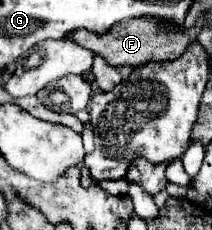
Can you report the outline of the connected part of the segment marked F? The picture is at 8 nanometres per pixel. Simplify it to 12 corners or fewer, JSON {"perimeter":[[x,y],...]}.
{"perimeter":[[127,19],[71,37],[111,65],[177,59],[195,31]]}

